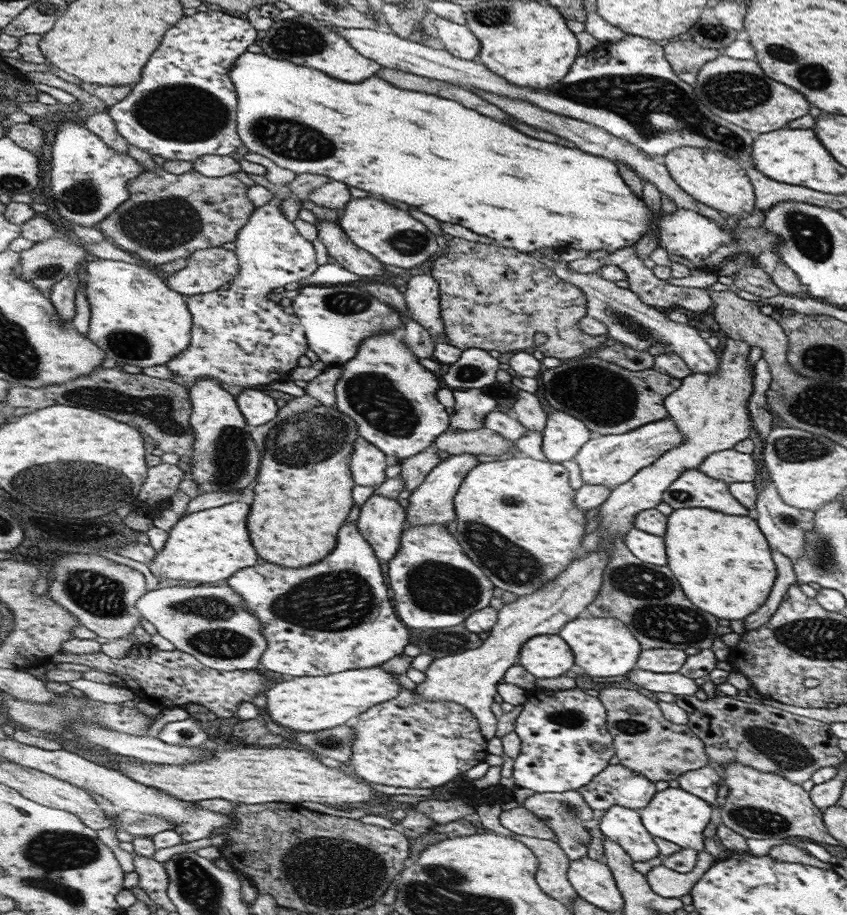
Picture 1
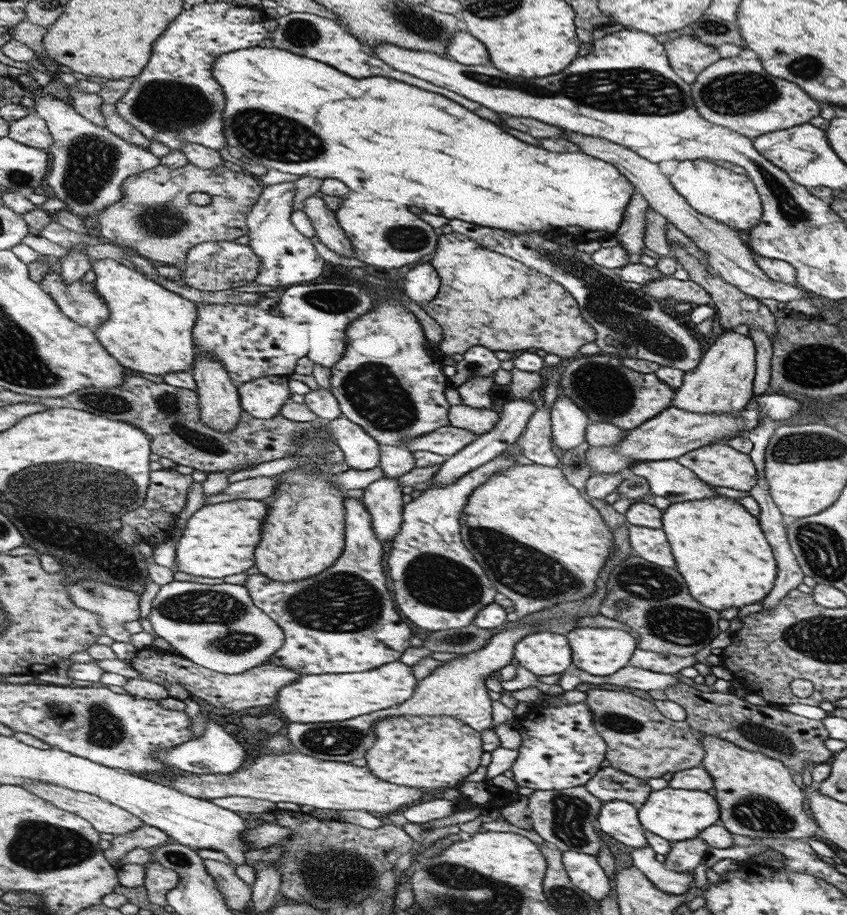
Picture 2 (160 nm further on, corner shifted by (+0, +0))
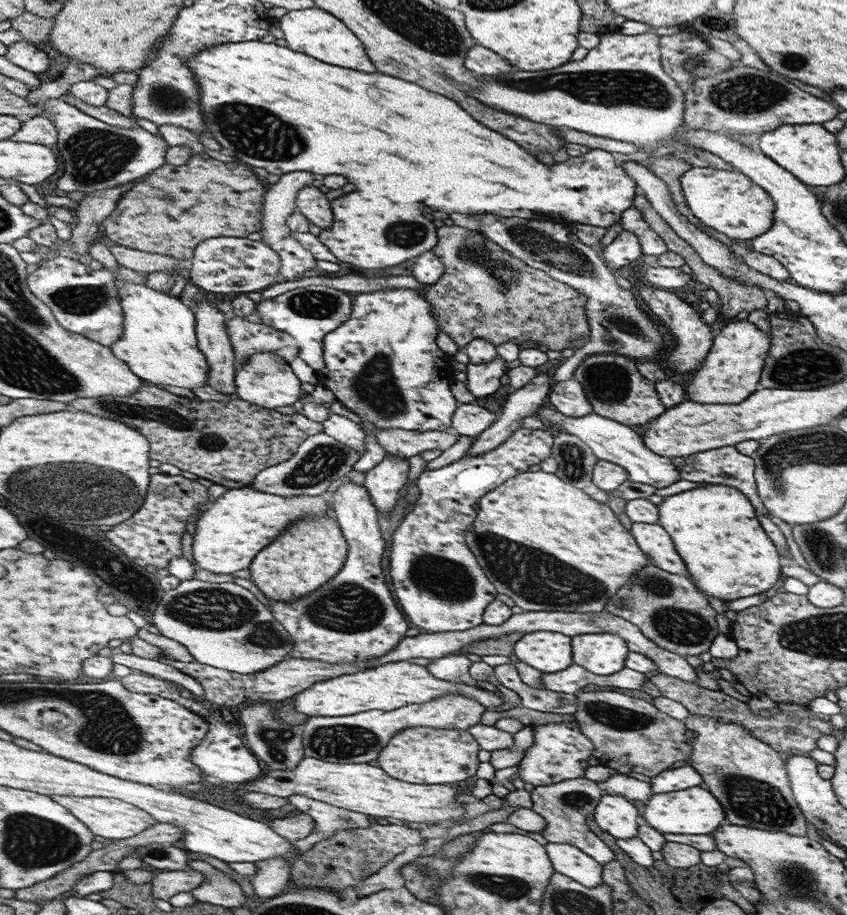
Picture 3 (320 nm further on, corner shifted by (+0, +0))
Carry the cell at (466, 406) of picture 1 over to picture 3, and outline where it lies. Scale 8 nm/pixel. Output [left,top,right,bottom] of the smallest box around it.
[466,355,506,400]

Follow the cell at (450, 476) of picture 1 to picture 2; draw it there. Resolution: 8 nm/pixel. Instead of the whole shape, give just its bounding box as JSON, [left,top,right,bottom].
[432,400,536,485]

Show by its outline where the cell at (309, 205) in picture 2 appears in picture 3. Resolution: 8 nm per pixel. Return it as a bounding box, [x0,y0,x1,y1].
[295,185,334,229]

